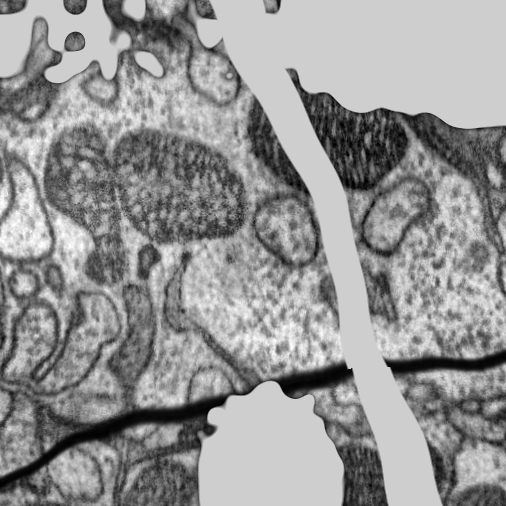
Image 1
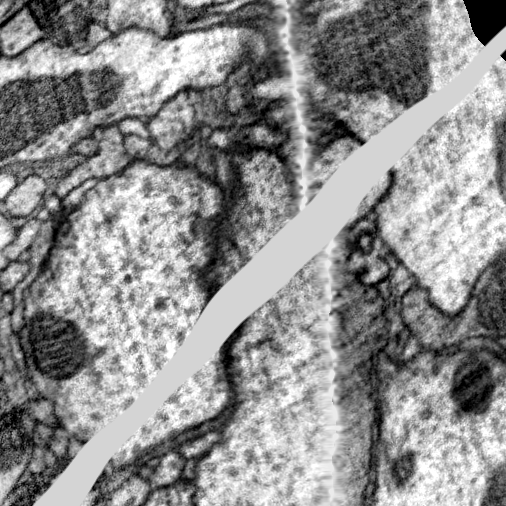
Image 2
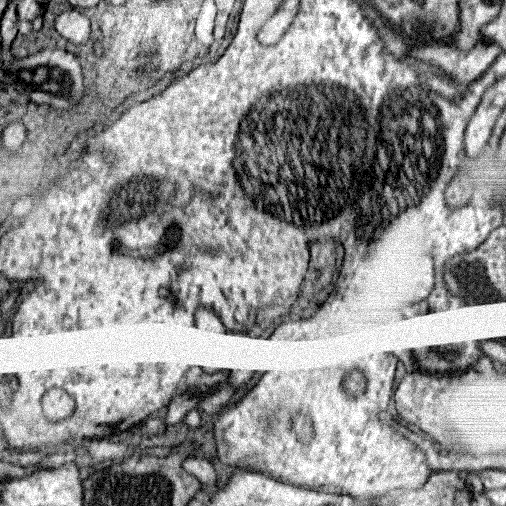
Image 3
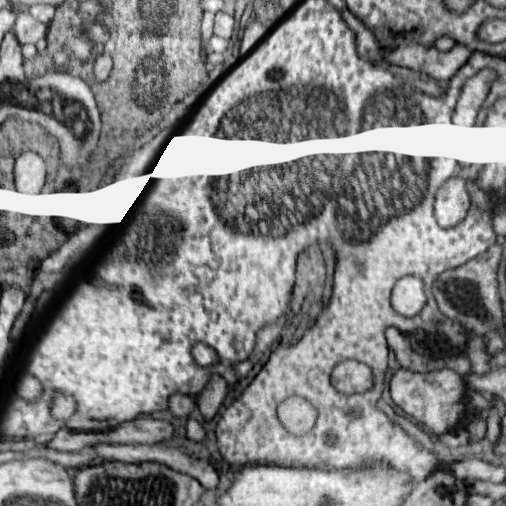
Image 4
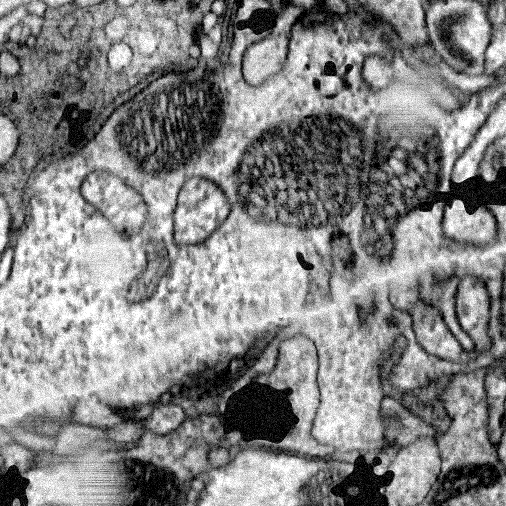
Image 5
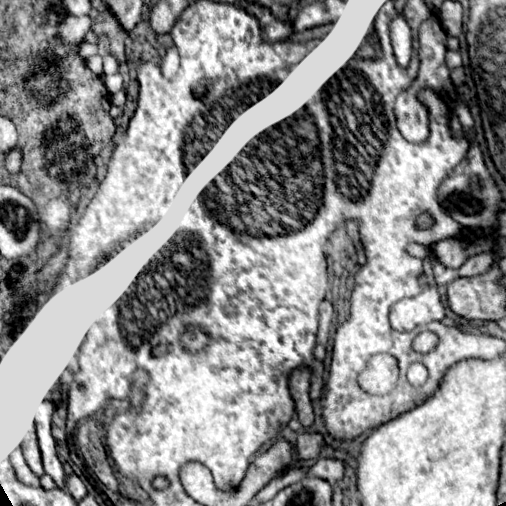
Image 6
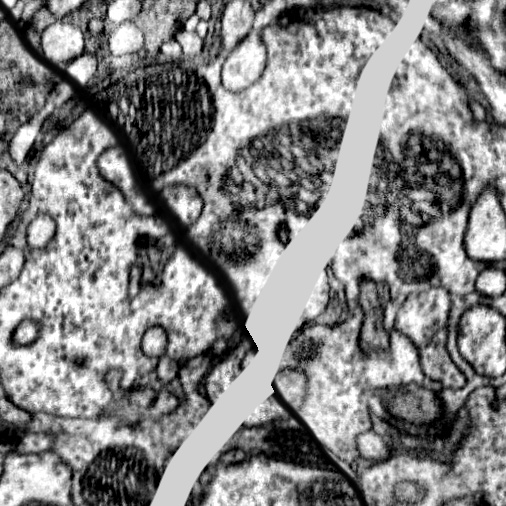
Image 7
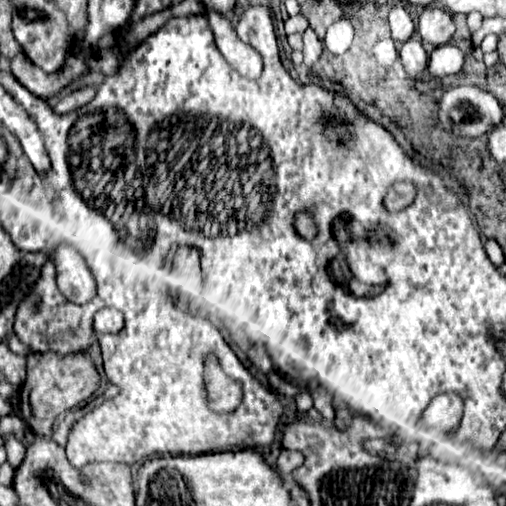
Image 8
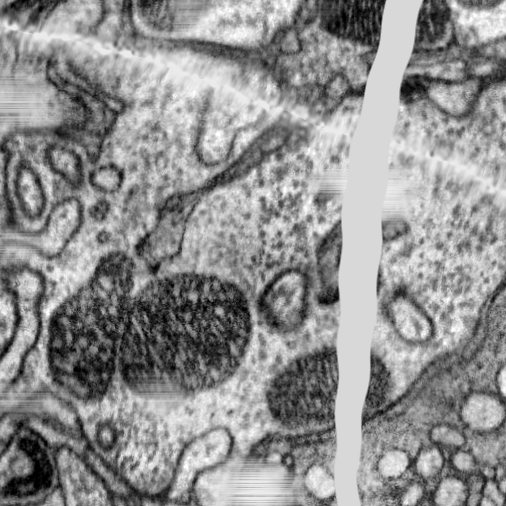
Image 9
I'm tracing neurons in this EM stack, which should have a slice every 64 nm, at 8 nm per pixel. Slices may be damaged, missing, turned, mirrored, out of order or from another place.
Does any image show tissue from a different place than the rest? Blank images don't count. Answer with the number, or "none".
2

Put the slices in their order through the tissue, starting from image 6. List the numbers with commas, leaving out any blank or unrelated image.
6, 4, 3, 8, 9, 5, 1, 7

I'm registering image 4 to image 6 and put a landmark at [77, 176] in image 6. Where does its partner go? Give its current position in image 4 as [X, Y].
[151, 113]

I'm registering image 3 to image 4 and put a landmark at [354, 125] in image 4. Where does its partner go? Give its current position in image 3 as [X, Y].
[372, 131]

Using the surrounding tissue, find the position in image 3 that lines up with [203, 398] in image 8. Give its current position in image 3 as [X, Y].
[291, 426]

